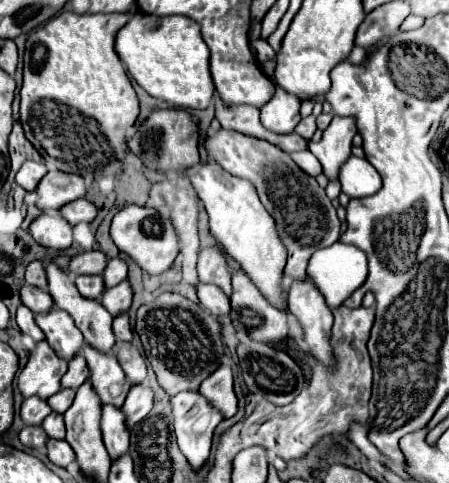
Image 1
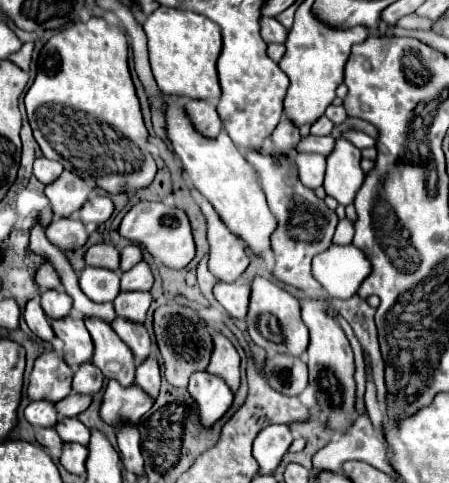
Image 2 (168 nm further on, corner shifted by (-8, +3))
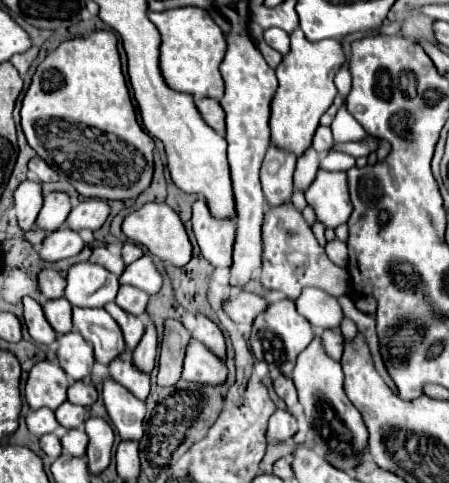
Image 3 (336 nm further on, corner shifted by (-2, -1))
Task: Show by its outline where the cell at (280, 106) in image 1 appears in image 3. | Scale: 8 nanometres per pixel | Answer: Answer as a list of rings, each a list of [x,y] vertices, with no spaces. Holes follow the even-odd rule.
[[[268,147],[262,163],[262,189],[270,207],[288,203],[292,197],[292,175],[296,167],[296,157],[288,151]]]

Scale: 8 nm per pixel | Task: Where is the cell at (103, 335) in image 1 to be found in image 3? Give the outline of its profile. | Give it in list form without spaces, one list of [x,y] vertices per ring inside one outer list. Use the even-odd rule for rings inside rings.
[[[26,179],[14,191],[14,207],[18,211],[18,225],[28,231],[34,227],[34,219],[42,207],[42,187],[38,181]]]

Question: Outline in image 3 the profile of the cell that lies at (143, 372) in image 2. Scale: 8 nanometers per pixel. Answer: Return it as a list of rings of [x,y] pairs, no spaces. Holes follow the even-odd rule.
[[[148,317],[144,337],[140,339],[138,347],[134,349],[134,363],[138,363],[138,369],[140,369],[140,371],[146,371],[146,373],[152,371],[152,367],[154,367],[154,357],[156,357],[156,347],[158,347],[156,325],[154,325],[154,319]]]

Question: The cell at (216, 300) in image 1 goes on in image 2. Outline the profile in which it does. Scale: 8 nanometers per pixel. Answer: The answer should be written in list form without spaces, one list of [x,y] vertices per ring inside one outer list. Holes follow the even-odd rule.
[[[216,283],[214,297],[216,301],[228,311],[234,319],[244,319],[248,311],[248,291],[250,285],[246,283]]]

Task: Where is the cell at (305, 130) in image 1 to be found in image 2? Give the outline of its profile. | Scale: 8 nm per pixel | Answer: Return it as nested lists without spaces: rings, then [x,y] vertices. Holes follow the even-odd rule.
[[[322,115],[320,119],[316,119],[316,123],[312,123],[310,133],[312,133],[312,135],[330,135],[332,127],[334,127],[334,123],[332,123],[328,117]]]

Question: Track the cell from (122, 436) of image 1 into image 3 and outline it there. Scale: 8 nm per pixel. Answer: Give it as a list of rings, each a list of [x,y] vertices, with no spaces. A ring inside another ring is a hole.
[[[126,349],[122,351],[116,359],[110,361],[108,365],[108,373],[114,381],[122,383],[126,389],[134,391],[134,395],[138,395],[138,399],[146,399],[150,393],[150,375],[142,373],[134,361],[132,361],[132,351]]]

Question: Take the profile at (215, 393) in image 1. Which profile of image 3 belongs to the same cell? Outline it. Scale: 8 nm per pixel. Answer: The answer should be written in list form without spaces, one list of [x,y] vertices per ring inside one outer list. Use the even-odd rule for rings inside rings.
[[[204,313],[196,315],[196,329],[194,329],[192,337],[206,343],[206,347],[210,347],[210,351],[214,351],[214,355],[222,355],[222,359],[226,359],[224,335],[218,329],[218,325],[214,321],[210,321]]]

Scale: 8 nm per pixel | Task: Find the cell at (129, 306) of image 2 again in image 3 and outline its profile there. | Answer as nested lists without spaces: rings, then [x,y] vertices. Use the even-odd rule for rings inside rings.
[[[120,285],[116,303],[132,315],[144,315],[146,313],[146,305],[148,305],[148,295],[142,289],[136,289],[132,285]]]

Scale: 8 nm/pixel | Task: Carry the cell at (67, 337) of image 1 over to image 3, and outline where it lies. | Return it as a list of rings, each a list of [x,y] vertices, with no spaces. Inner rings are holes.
[[[70,331],[58,337],[58,343],[58,359],[66,375],[74,381],[88,379],[94,365],[94,353],[90,343],[86,343],[82,335],[78,335],[78,331]]]

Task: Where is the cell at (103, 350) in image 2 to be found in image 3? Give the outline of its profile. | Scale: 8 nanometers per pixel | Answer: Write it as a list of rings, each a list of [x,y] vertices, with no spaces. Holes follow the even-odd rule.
[[[72,307],[74,315],[74,327],[78,333],[92,343],[94,357],[98,363],[108,365],[118,351],[124,351],[124,339],[118,323],[104,311],[104,309],[82,309]]]

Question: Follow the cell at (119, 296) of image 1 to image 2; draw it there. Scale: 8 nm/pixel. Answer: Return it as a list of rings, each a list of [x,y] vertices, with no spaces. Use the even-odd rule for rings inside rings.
[[[140,261],[136,267],[132,267],[128,273],[122,273],[122,291],[150,291],[152,287],[152,271],[148,263]]]

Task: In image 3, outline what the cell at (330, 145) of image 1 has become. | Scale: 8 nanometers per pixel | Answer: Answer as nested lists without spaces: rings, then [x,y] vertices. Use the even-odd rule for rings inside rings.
[[[318,171],[314,183],[304,193],[308,205],[314,209],[316,219],[326,229],[344,225],[352,213],[350,195],[346,189],[346,173]]]

